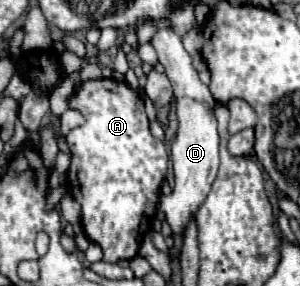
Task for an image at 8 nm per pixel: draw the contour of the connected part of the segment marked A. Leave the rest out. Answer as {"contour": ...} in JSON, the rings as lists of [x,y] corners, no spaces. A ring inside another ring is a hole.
{"contour":[[[102,78],[84,82],[76,94],[70,96],[70,108],[84,114],[86,122],[80,128],[68,132],[66,140],[72,152],[72,164],[68,170],[68,190],[78,196],[74,198],[82,206],[82,226],[86,236],[100,244],[106,262],[132,260],[138,254],[144,234],[150,230],[156,206],[160,200],[160,186],[168,168],[168,152],[162,140],[150,134],[148,116],[144,112],[144,102],[136,90],[126,82],[116,78]]]}

